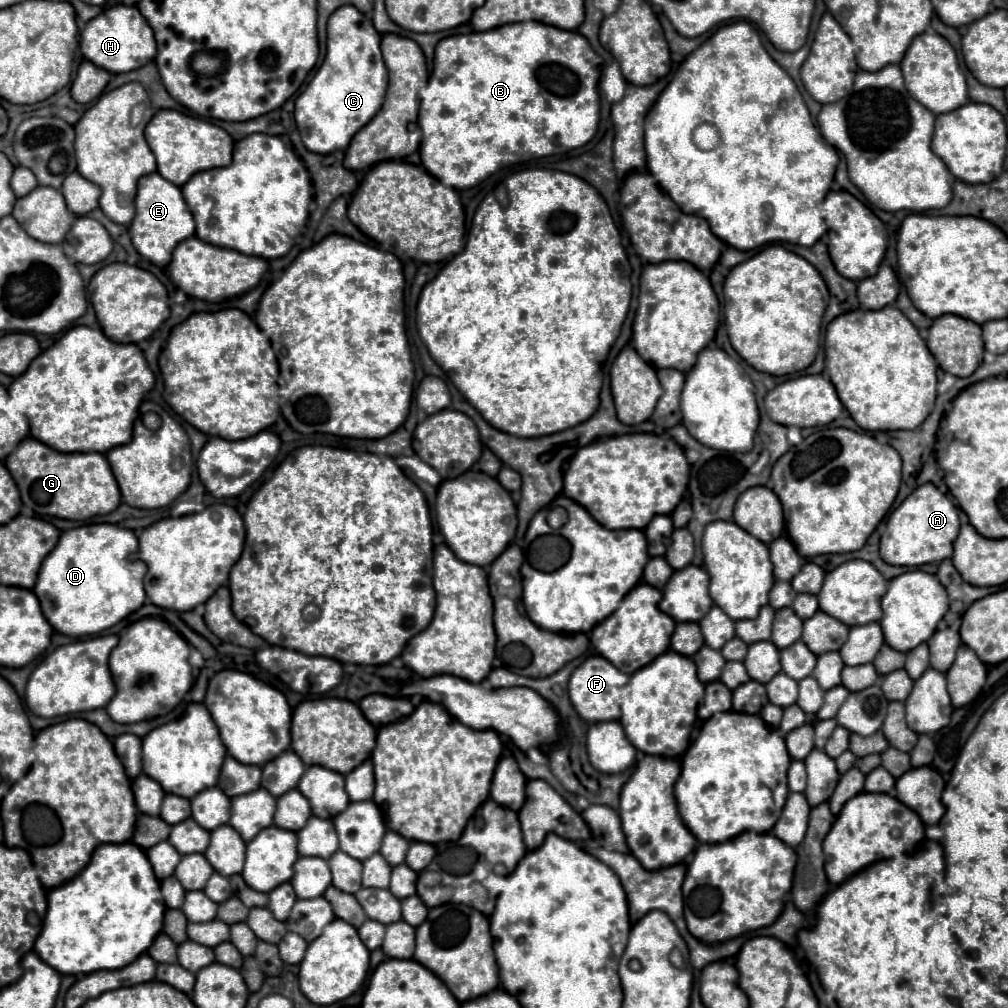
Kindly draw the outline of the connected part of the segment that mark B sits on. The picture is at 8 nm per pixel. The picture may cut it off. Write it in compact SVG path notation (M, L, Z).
M537 21L509 23L483 33L441 39L435 47L433 73L419 107L423 167L447 187L469 189L503 167L585 145L593 139L599 123L601 69L601 59L581 33Z

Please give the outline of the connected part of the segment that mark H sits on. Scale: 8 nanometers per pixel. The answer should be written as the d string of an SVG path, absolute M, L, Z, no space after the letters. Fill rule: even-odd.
M113 5L87 23L81 33L81 53L93 65L99 65L109 73L123 73L139 69L141 65L153 61L157 55L157 43L153 37L153 29L147 25L137 7Z

